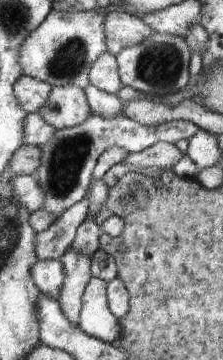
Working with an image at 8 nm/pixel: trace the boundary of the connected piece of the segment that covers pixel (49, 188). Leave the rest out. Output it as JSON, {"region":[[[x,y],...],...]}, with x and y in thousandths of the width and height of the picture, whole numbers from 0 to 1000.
{"region":[[[408,314],[359,347],[247,358],[229,389],[179,411],[179,464],[143,486],[197,550],[188,583],[211,586],[238,606],[265,606],[300,581],[386,553],[426,461],[453,428],[480,414],[525,406],[556,414],[570,428],[628,425],[709,394],[771,403],[807,389],[839,394],[888,367],[892,356],[865,350],[865,342],[821,336],[659,350],[547,317],[471,328],[426,314]]]}

